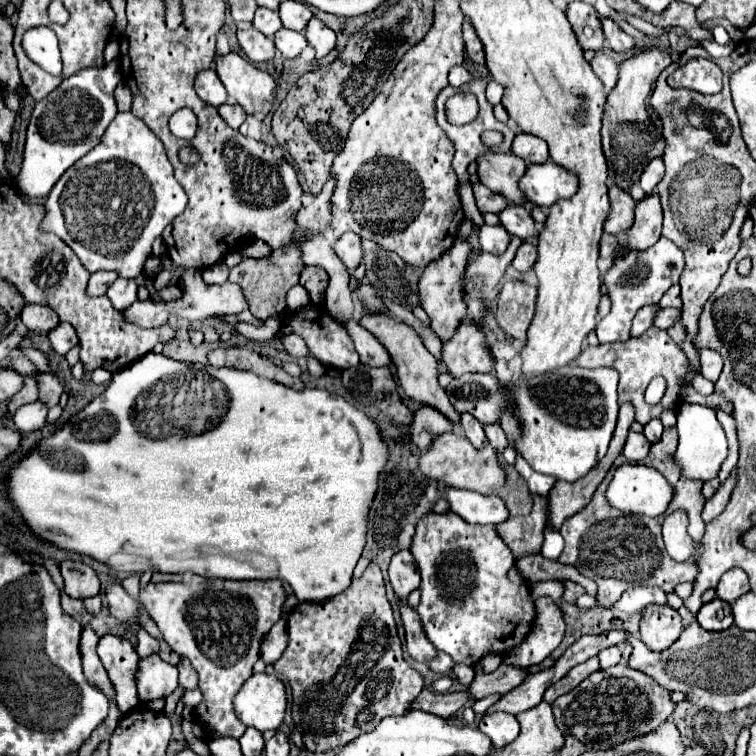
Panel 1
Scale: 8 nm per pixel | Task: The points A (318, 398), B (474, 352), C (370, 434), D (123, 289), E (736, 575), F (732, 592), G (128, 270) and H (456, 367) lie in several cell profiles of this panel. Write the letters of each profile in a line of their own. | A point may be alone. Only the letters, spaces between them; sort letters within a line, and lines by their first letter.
A C
B H
D
E F
G

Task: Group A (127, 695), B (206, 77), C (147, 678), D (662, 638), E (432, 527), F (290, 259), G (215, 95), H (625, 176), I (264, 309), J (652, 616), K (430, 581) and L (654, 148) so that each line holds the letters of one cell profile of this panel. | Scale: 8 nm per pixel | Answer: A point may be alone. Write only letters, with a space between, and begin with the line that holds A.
A
B G
C
D J
E K
F I
H L

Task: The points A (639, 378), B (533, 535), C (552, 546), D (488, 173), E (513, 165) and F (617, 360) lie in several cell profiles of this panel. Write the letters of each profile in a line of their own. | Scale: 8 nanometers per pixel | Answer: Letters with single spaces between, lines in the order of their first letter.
A F
B
C
D E

